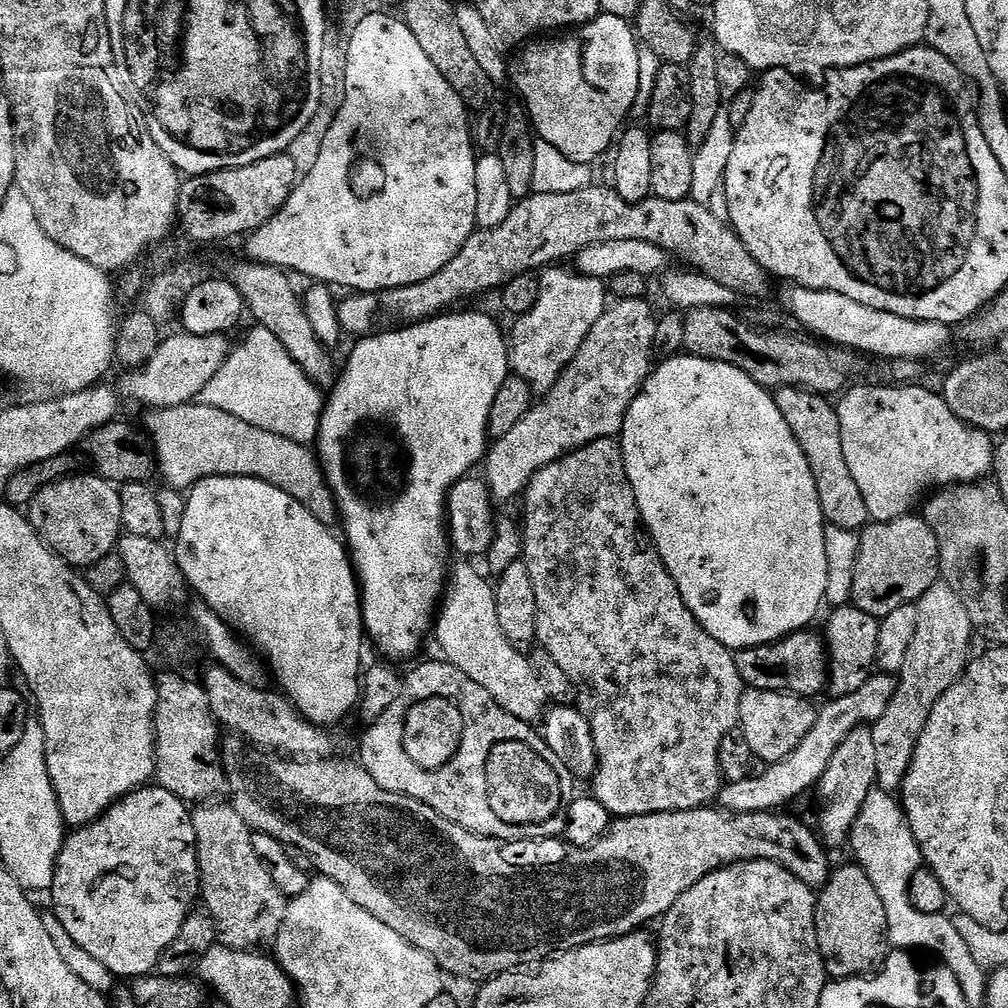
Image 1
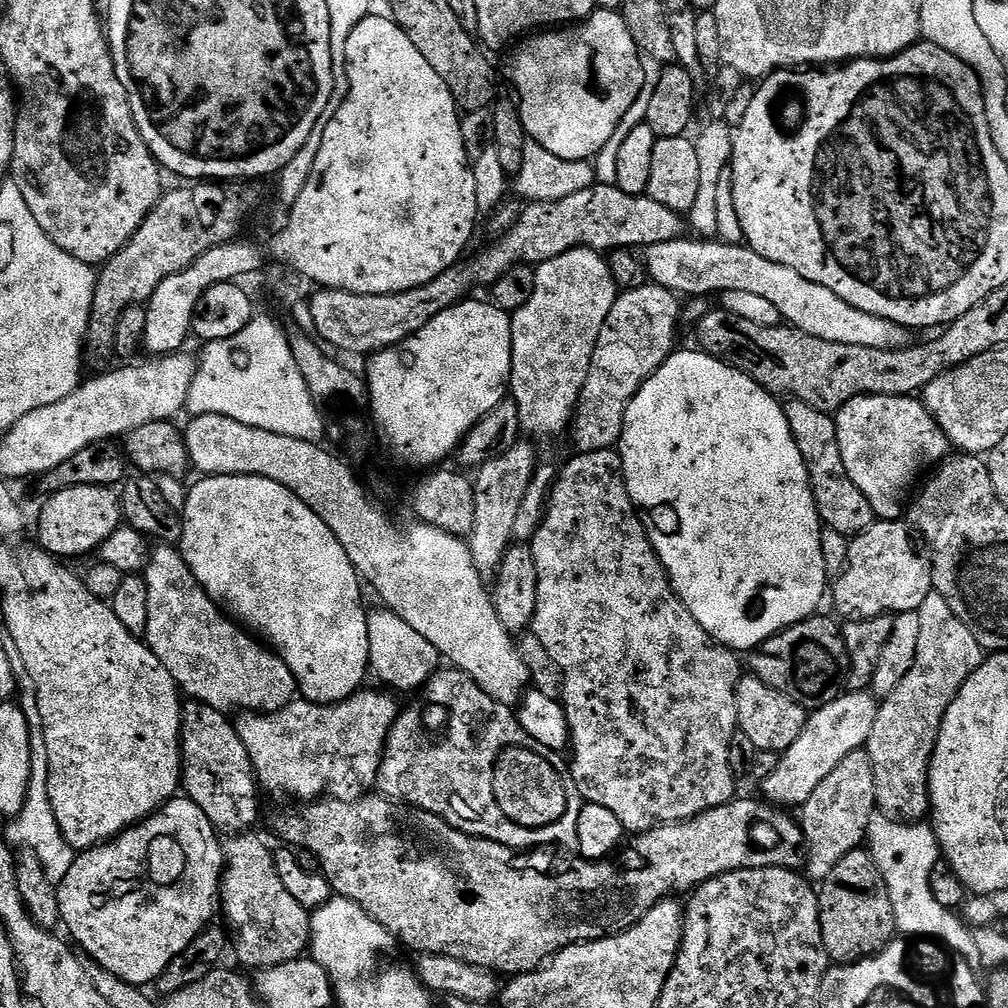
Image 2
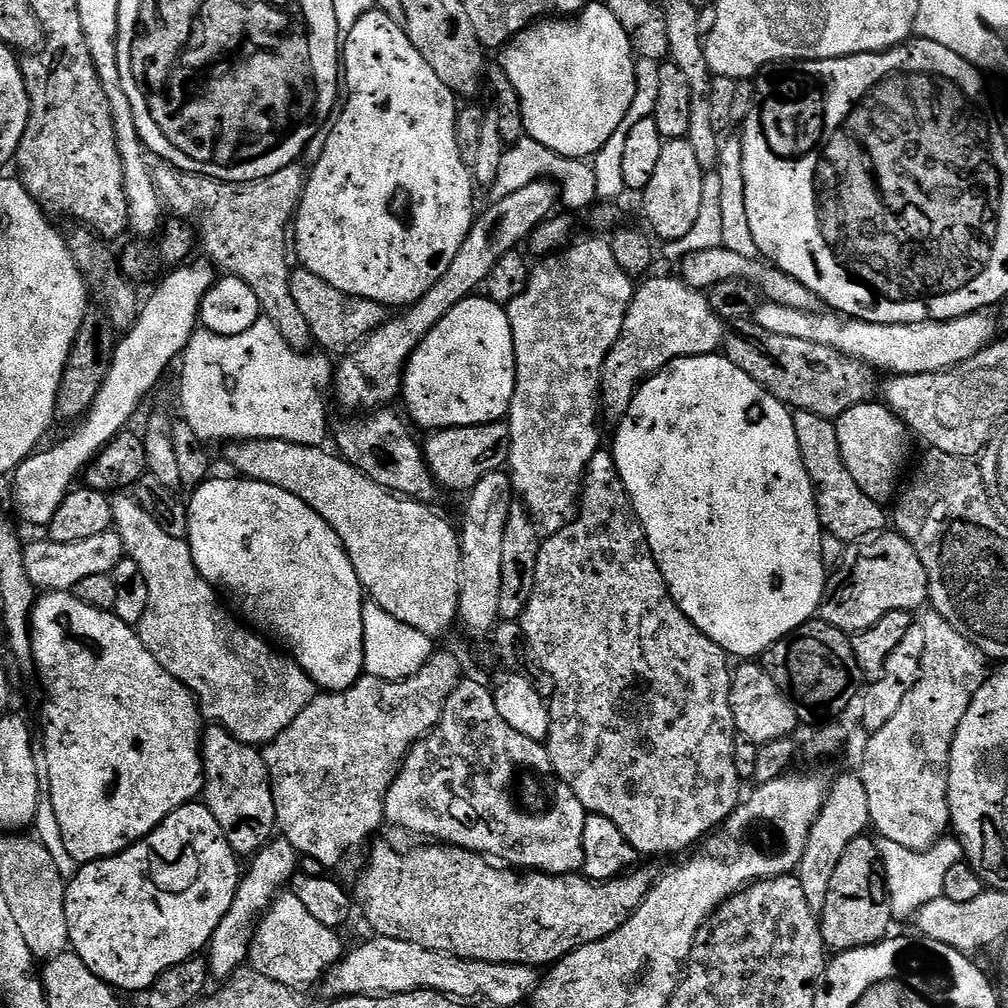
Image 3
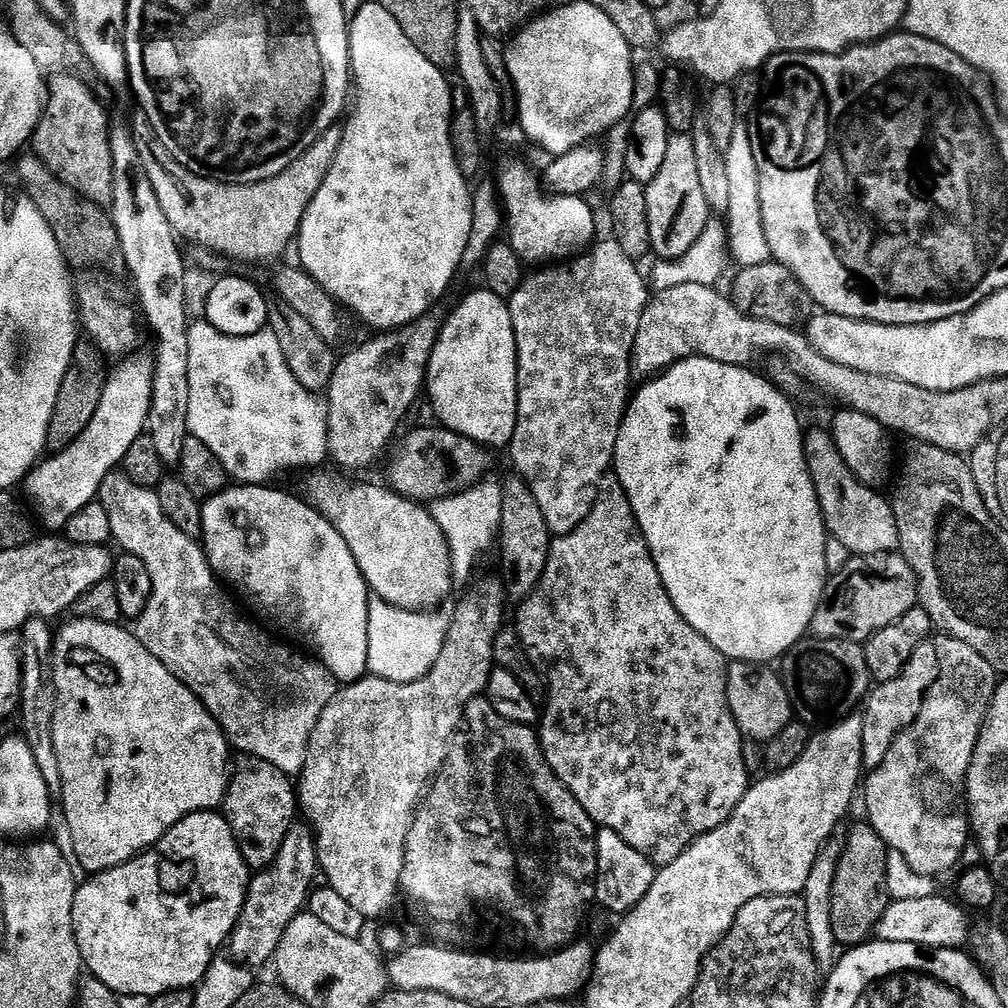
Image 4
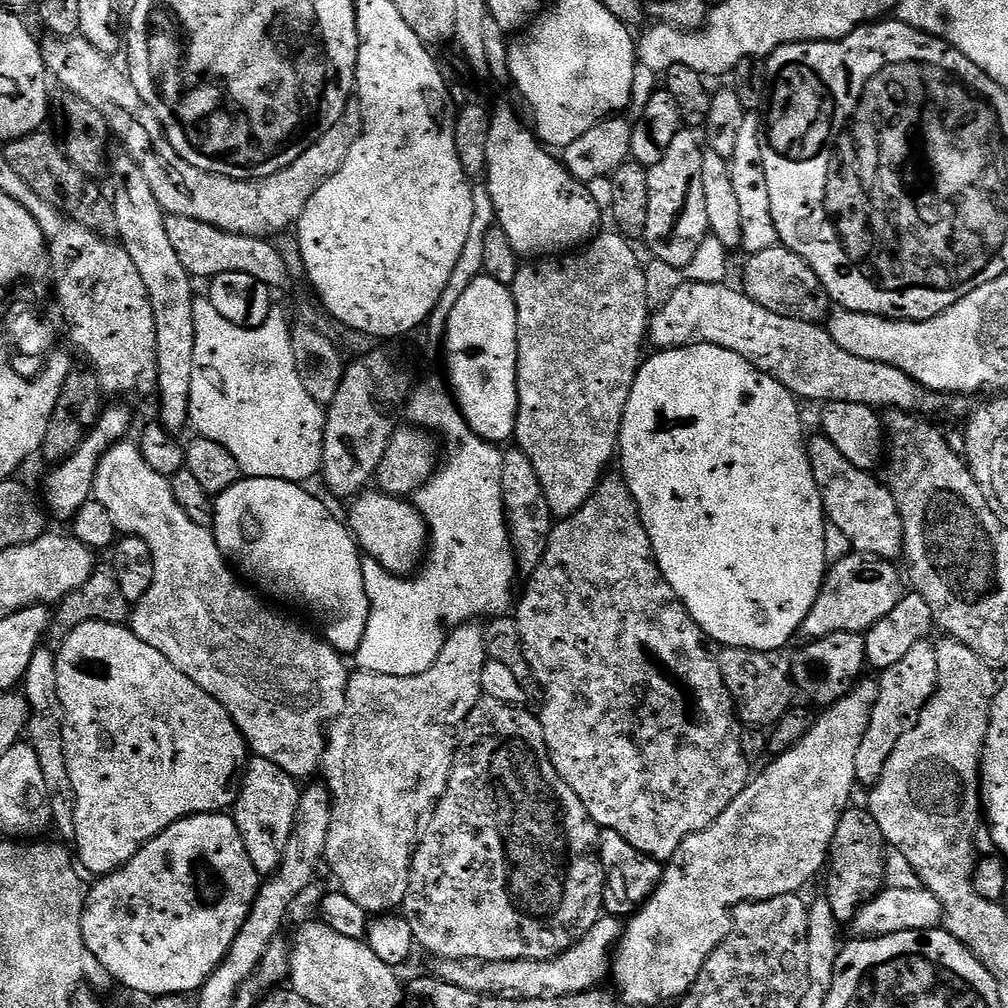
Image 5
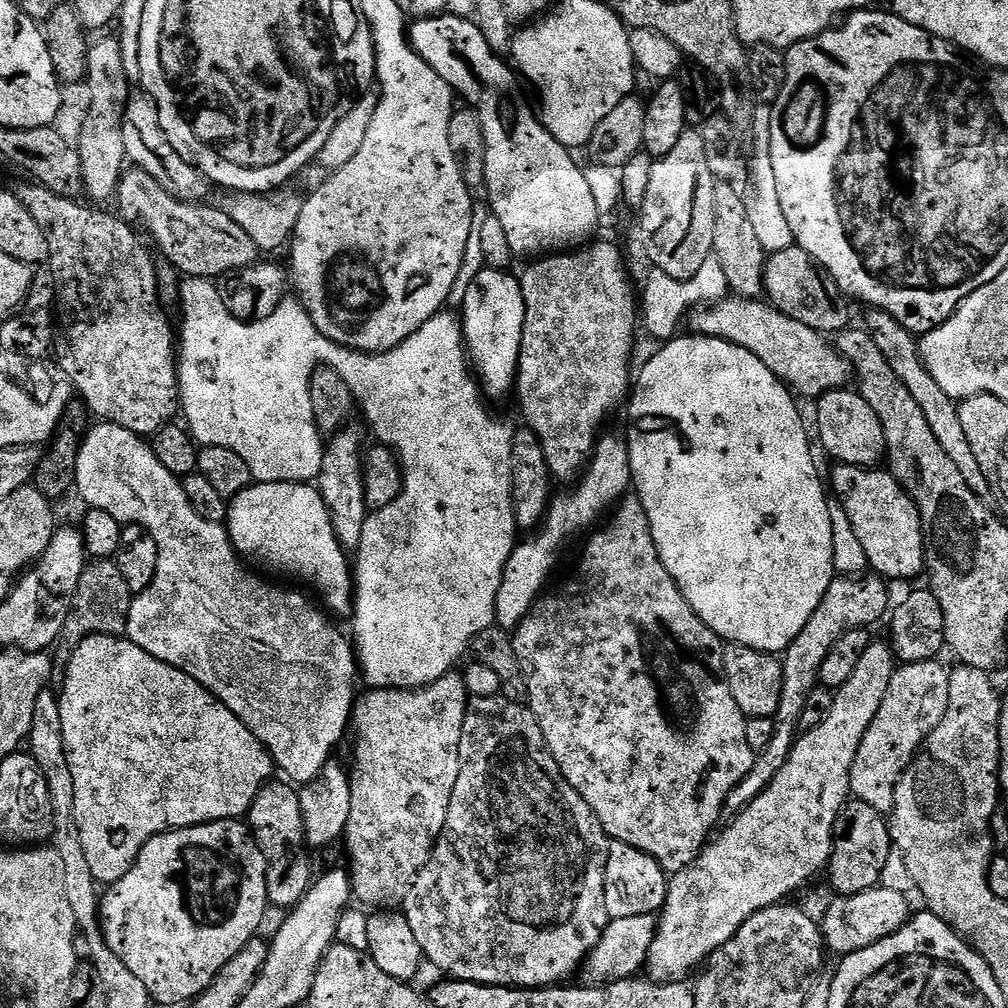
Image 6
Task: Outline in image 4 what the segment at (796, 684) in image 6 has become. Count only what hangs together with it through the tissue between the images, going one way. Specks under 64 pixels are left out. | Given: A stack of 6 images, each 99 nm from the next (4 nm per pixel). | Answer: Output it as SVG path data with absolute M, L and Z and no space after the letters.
M899 551L875 552L865 556L856 554L848 559L842 570L829 575L812 619L811 631L816 636L843 636L863 642L878 630L890 626L890 622L902 618L902 614L917 604L916 575Z

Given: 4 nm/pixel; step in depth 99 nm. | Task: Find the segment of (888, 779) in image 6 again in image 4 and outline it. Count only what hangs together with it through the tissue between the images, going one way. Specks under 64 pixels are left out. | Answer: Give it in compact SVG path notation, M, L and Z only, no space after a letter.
M925 642L917 645L910 654L904 668L893 678L877 683L869 691L862 704L862 746L864 747L864 763L869 769L876 768L886 756L894 738L904 728L916 720L918 710L922 708L924 696L928 687L936 680L940 672L940 663L936 653L935 643Z

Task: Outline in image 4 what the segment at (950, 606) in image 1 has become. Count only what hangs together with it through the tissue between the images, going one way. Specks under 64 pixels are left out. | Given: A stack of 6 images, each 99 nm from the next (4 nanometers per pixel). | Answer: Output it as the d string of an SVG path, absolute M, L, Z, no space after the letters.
M947 634L937 635L934 643L940 672L928 687L916 720L897 734L882 762L867 773L862 784L862 800L864 796L864 808L868 811L867 823L884 839L889 849L900 852L914 870L927 870L932 874L936 874L939 868L958 863L960 851L970 844L964 777L998 683L996 669L986 662L982 654L978 654L978 650L974 650L974 646Z

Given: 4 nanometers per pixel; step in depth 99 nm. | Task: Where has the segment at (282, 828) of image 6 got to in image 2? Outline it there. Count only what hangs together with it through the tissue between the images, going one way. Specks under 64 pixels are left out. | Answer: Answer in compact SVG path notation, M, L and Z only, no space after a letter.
M188 702L183 705L182 726L180 727L180 758L182 761L182 792L189 800L193 800L210 818L210 822L224 834L244 834L256 824L260 816L260 796L256 772L250 762L250 754L246 754L246 746L238 738L235 723L225 713L214 710L205 704Z

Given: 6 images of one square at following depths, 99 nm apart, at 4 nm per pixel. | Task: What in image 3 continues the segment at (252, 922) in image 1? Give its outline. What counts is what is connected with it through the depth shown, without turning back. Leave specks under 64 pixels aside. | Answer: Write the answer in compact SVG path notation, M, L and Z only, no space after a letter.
M288 890L273 900L267 912L260 917L256 934L252 938L252 951L250 953L251 967L256 971L266 974L266 978L274 978L274 982L282 982L286 987L293 990L301 990L307 984L319 985L325 975L332 971L334 965L340 963L346 955L346 947L340 941L341 933L335 928L322 926L306 906L302 906L302 901L296 897L295 891Z

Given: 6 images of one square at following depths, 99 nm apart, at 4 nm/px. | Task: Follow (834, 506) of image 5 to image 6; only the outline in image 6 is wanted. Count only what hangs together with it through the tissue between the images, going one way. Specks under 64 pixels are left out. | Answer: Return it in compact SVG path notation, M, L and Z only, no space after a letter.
M836 464L833 467L832 472L832 484L830 480L830 488L834 493L836 491L836 496L838 499L839 507L842 507L846 510L846 514L850 518L850 522L854 526L854 534L858 534L858 542L862 542L862 548L864 550L864 557L866 559L867 567L869 568L875 575L883 578L885 581L893 582L892 580L912 580L915 576L923 577L926 572L926 549L924 547L924 523L922 522L922 518L920 517L920 508L915 502L912 500L912 495L907 492L902 485L900 485L897 480L894 479L892 473L887 470L881 470L879 467L873 466L870 468L859 468L858 466L850 466L849 464Z

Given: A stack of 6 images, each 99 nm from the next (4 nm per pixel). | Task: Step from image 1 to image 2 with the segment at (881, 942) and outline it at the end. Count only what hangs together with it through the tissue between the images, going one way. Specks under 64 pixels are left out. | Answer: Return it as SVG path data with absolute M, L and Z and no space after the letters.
M863 847L854 849L834 870L830 870L828 877L818 888L820 898L820 925L822 926L822 942L826 946L826 954L833 965L843 966L857 964L859 960L869 960L877 956L897 935L894 906L890 906L890 894L886 890L886 882L874 862L872 853Z

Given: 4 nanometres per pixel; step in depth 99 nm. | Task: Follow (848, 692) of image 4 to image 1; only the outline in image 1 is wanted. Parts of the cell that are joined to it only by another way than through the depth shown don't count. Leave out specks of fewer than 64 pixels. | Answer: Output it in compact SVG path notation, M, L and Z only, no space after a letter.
M801 630L792 632L789 636L784 636L780 640L774 641L773 644L759 644L753 648L741 648L735 653L736 665L738 666L738 674L744 679L748 688L756 688L759 692L784 692L788 696L803 696L805 698L816 698L819 692L823 693L828 687L828 648L824 645L823 635L819 631Z

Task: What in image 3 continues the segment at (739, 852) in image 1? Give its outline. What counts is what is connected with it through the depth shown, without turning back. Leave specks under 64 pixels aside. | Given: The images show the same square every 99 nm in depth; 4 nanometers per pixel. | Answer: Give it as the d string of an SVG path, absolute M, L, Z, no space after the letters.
M439 842L425 843L425 848L416 848L413 852L406 853L405 856L399 856L388 844L375 844L373 843L371 845L371 848L373 847L372 857L368 860L368 869L360 876L360 885L357 886L356 892L354 888L355 899L358 901L359 907L360 904L364 907L364 912L368 915L368 924L373 928L371 931L377 936L414 942L426 950L447 952L458 958L477 960L478 962L531 964L533 966L541 966L540 964L544 964L543 966L551 966L564 956L568 956L574 949L581 948L584 944L593 944L610 934L614 934L614 930L622 927L635 914L638 906L642 906L642 902L648 896L648 892L652 889L654 883L654 876L651 876L650 873L636 871L633 871L631 874L625 874L615 880L602 880L599 882L589 880L583 874L549 876L547 872L537 872L535 870L528 870L521 874L519 871L509 870L504 866L497 866L489 857L481 853L471 852L465 848L454 848L451 844L442 844Z

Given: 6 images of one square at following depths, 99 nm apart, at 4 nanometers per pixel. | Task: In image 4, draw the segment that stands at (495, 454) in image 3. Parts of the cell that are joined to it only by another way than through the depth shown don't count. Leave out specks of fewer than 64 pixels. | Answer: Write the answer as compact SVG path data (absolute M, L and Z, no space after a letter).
M435 427L414 429L401 442L400 449L388 468L387 487L407 500L435 502L465 492L487 477L484 475L492 464L493 453L484 444L459 436L451 428Z

